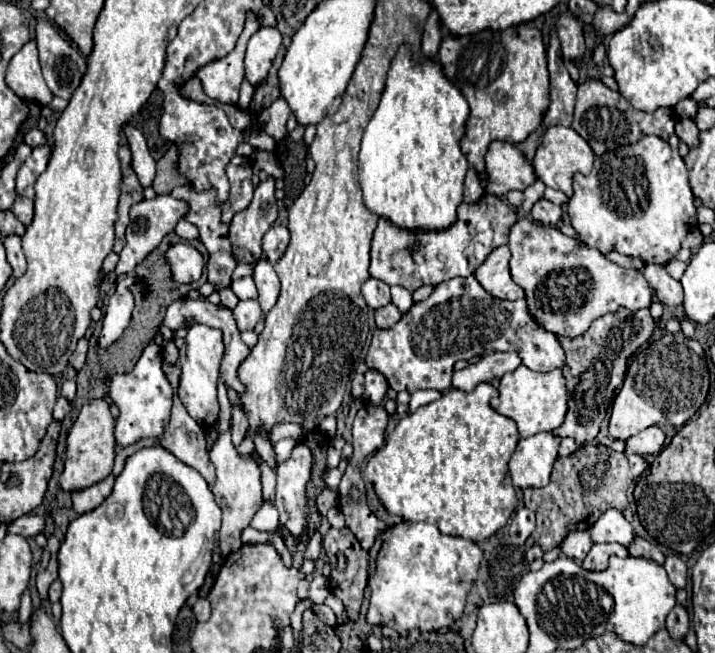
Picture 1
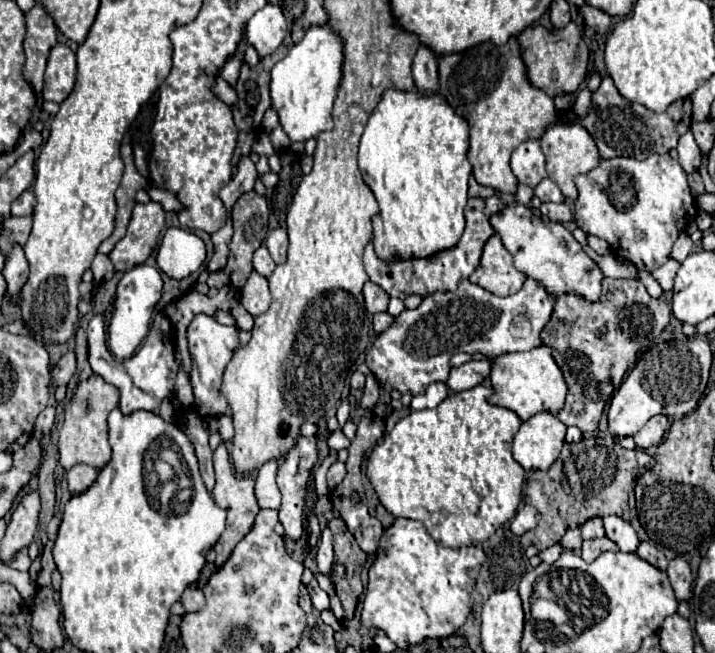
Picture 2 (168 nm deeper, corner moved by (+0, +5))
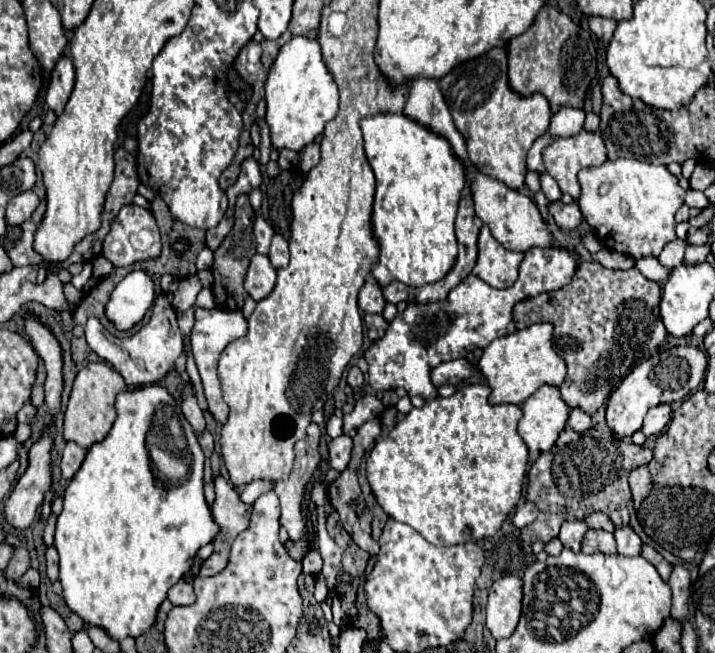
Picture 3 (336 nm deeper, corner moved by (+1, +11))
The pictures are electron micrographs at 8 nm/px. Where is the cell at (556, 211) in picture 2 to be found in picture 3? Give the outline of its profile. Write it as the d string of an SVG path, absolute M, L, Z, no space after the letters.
M560 200L552 202L550 204L550 214L554 216L556 224L562 230L578 230L578 226L582 224L582 212L580 212L576 202L572 202L572 204L562 204Z

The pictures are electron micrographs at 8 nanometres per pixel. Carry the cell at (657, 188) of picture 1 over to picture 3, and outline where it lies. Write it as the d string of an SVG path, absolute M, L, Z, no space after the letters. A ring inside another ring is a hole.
M618 158L614 162L608 160L602 166L582 168L578 180L582 186L582 196L578 200L580 210L606 248L632 258L642 258L658 256L668 242L676 240L674 214L684 204L686 190L678 186L678 178L672 176L666 166ZM604 184L608 184L608 190L600 192Z

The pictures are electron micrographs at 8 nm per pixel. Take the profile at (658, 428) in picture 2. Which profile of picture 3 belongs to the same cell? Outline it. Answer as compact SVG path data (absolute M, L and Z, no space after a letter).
M658 404L648 410L642 432L646 436L658 436L668 426L668 422L670 422L670 404Z

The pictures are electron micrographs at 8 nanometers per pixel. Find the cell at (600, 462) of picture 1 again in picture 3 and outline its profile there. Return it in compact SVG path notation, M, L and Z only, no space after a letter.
M566 426L554 448L544 452L528 472L526 498L540 510L540 516L532 524L532 540L546 544L558 536L564 520L584 520L592 512L606 514L616 526L628 524L628 504L632 500L628 474L650 460L652 450L646 446L636 446L616 436L604 436L594 428L578 434Z

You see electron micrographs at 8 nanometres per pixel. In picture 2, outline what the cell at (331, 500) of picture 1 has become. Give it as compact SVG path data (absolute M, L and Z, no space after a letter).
M335 462L329 468L329 472L327 472L327 486L329 486L329 490L333 490L335 486L339 486L339 482L343 480L343 476L345 476L345 464Z

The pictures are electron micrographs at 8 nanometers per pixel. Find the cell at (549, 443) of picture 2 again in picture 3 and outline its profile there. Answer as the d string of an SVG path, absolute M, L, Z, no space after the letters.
M544 384L522 404L524 416L518 432L530 450L548 452L558 434L564 430L570 408L562 400L560 392L552 384Z

